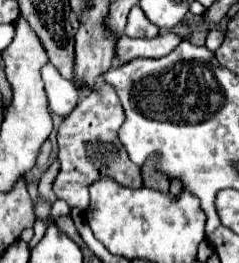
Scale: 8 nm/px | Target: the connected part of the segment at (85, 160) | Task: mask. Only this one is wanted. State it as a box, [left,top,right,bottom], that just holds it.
[53,83,141,211]

